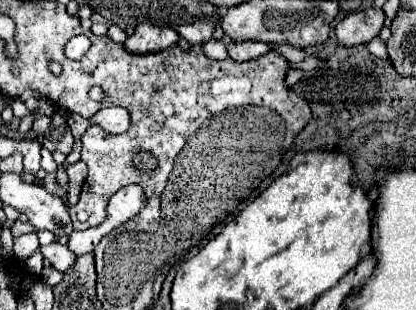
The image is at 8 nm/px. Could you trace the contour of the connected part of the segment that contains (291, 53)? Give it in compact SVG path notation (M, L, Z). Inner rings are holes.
M288 44L272 45L272 50L278 52L278 54L282 54L282 56L284 56L289 62L298 63L307 57L304 50L295 48Z

